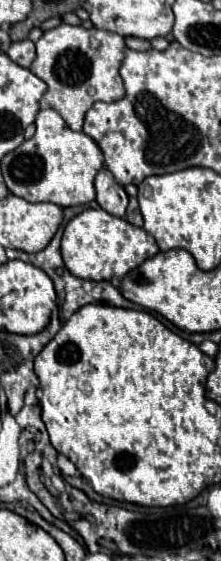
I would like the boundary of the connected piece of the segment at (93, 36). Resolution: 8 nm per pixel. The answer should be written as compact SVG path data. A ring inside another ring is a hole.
M59 24L47 30L37 42L37 58L31 64L31 72L47 84L47 92L41 98L41 106L49 106L61 114L71 130L81 130L85 112L97 102L117 102L125 98L125 86L119 76L121 62L125 58L125 38L113 32L83 28L71 24Z

